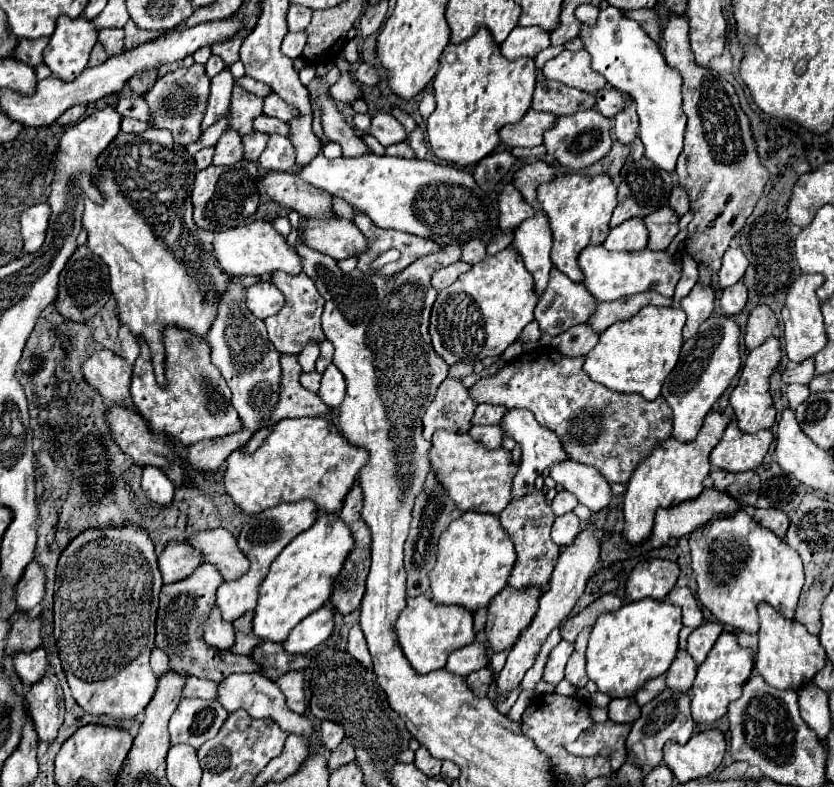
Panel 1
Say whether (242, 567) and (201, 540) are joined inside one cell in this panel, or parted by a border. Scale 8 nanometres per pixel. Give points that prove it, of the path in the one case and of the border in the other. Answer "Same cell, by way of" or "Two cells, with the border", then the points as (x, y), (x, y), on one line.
Same cell, by way of (220, 557)

